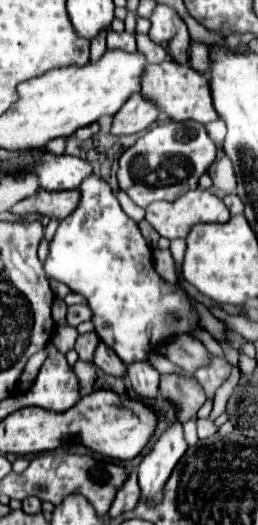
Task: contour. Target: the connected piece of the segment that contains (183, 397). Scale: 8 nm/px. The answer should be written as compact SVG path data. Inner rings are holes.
M165 374L161 376L159 390L163 398L171 400L179 408L179 422L187 422L197 416L197 410L207 400L205 390L195 380L195 376L179 376L179 374Z

